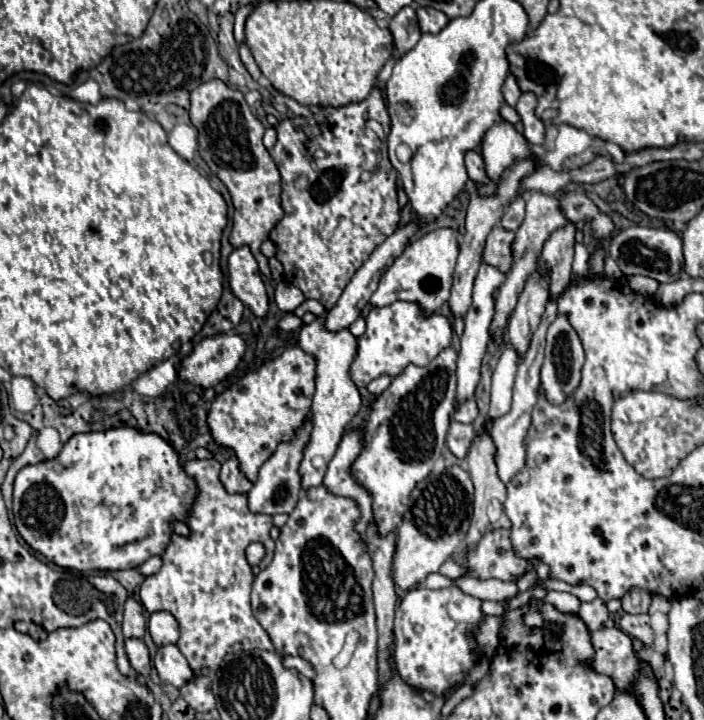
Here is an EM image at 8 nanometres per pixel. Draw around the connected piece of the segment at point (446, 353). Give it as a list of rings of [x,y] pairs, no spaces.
[[[452,346],[444,348],[428,366],[410,364],[404,374],[396,376],[388,390],[384,390],[374,402],[372,410],[364,422],[364,448],[362,454],[352,464],[352,476],[372,494],[374,520],[378,522],[380,534],[388,534],[398,528],[404,512],[408,510],[408,496],[414,486],[424,480],[436,460],[442,456],[444,438],[450,426],[450,412],[456,396],[456,350]]]

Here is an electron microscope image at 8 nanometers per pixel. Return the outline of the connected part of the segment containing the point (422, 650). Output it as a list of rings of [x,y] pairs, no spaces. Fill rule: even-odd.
[[[458,586],[426,590],[412,588],[402,598],[394,620],[394,658],[400,676],[418,690],[450,698],[454,690],[466,682],[466,674],[480,660],[474,634],[484,620],[482,600],[464,594]]]

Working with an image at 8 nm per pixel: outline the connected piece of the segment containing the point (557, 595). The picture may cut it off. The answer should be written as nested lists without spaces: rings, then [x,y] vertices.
[[[548,592],[546,598],[544,598],[546,604],[552,604],[556,610],[560,610],[564,614],[574,614],[576,612],[576,602],[574,600],[578,600],[578,598],[572,596],[572,594],[566,594],[566,592]]]

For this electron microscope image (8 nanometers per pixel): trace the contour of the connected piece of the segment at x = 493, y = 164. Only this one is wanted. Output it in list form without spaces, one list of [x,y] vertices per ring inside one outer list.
[[[498,122],[494,124],[484,140],[482,140],[482,156],[486,164],[486,174],[490,178],[488,184],[478,184],[478,192],[482,196],[490,196],[496,190],[496,182],[500,174],[516,160],[516,158],[526,158],[532,156],[534,152],[526,144],[524,136],[516,132],[516,128],[508,122]]]

